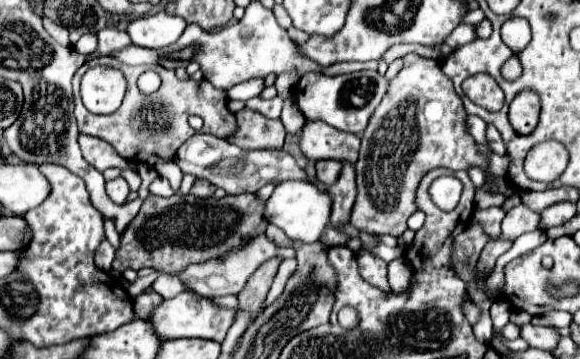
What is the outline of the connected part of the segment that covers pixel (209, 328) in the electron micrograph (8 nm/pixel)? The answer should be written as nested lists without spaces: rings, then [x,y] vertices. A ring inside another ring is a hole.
[[[179,293],[173,299],[163,301],[151,315],[151,325],[155,329],[155,333],[161,339],[179,339],[179,337],[201,337],[201,339],[213,339],[213,341],[223,341],[227,329],[233,325],[237,311],[235,309],[227,309],[227,307],[219,307],[217,303],[213,303],[211,299],[205,297],[197,297],[193,293]]]

